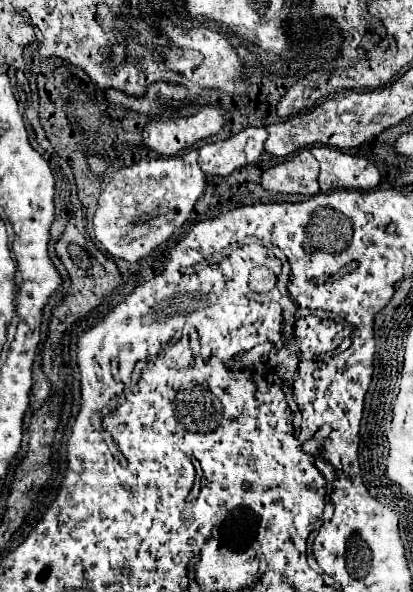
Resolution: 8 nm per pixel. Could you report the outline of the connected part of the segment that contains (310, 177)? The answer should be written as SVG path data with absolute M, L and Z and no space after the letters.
M302 150L288 162L268 168L262 174L262 186L278 194L304 194L314 196L320 192L318 164L310 150Z

